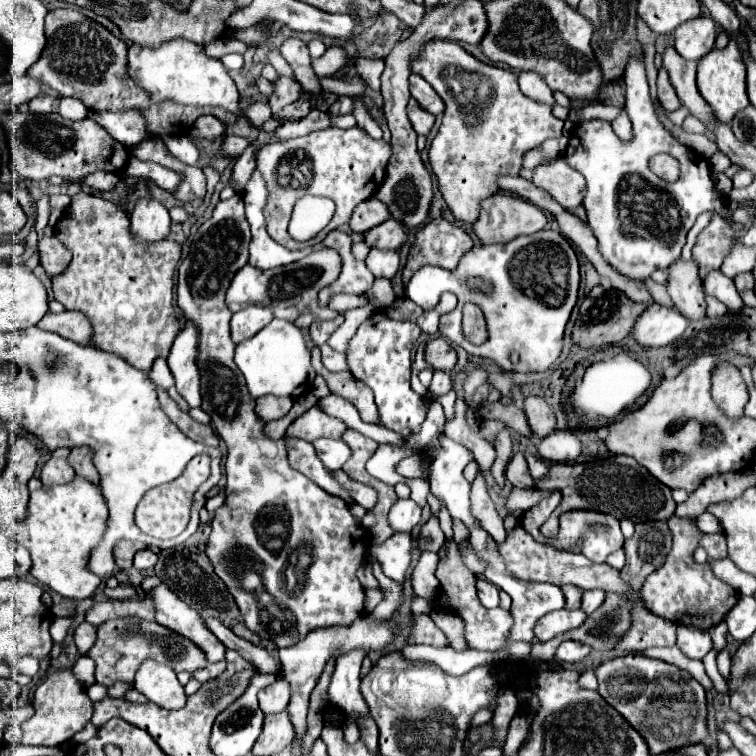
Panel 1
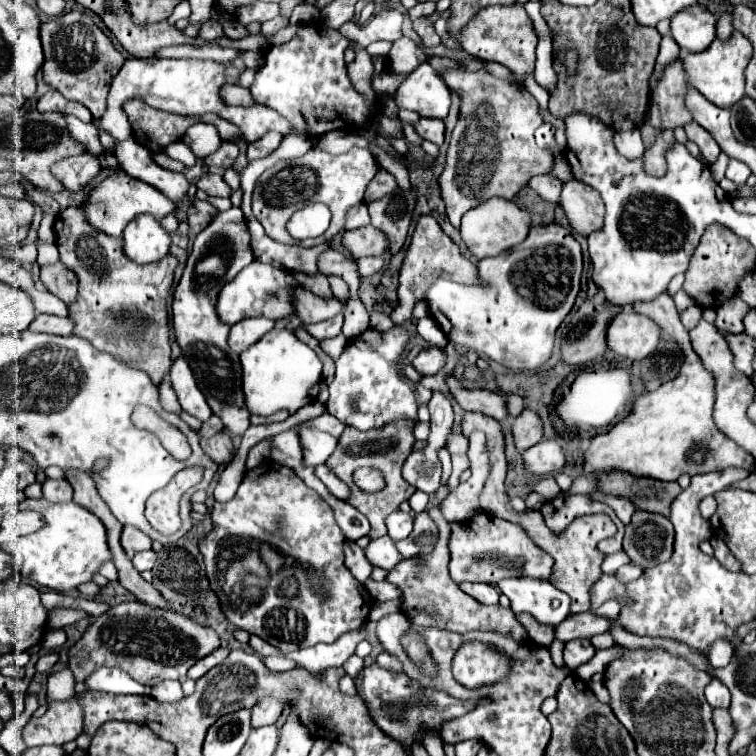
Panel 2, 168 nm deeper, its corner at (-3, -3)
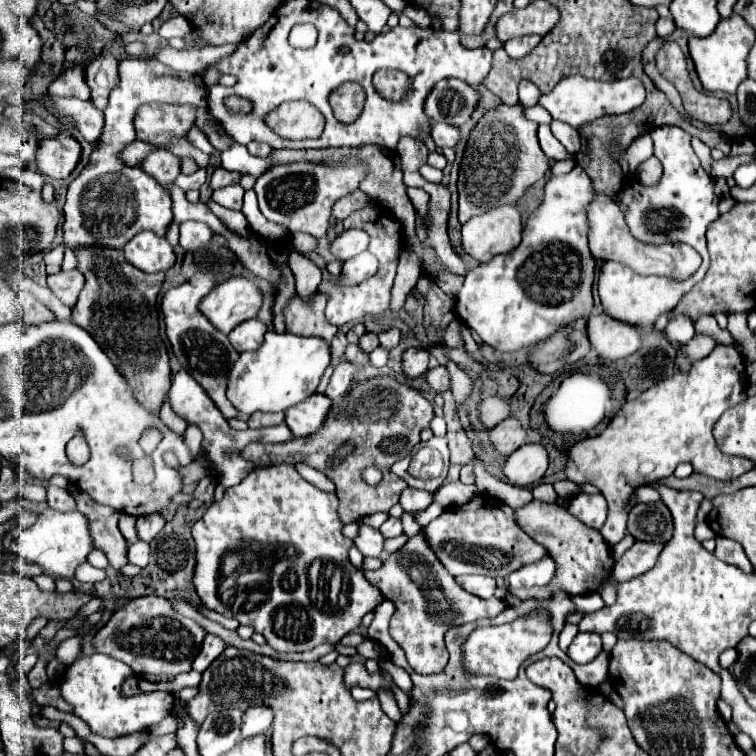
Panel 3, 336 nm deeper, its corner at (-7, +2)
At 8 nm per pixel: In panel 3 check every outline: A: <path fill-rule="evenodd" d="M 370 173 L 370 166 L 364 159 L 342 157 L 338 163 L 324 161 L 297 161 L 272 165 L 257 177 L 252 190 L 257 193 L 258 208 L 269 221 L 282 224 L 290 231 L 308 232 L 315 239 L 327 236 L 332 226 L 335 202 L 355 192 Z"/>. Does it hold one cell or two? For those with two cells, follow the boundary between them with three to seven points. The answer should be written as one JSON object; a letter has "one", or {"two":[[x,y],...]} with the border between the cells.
{"A":"one"}

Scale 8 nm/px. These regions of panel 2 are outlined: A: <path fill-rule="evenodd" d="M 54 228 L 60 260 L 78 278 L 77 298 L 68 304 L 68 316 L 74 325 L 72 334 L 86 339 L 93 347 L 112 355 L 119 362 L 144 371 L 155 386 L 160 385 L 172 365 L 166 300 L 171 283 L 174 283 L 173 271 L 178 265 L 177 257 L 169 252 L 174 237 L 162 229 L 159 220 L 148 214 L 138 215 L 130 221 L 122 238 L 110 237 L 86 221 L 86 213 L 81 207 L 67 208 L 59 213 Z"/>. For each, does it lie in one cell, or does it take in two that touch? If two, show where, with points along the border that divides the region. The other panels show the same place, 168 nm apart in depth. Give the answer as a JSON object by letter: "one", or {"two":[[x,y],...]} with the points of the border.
{"A":{"two":[[122,238],[122,250],[134,262],[139,264],[153,262],[169,253]]}}

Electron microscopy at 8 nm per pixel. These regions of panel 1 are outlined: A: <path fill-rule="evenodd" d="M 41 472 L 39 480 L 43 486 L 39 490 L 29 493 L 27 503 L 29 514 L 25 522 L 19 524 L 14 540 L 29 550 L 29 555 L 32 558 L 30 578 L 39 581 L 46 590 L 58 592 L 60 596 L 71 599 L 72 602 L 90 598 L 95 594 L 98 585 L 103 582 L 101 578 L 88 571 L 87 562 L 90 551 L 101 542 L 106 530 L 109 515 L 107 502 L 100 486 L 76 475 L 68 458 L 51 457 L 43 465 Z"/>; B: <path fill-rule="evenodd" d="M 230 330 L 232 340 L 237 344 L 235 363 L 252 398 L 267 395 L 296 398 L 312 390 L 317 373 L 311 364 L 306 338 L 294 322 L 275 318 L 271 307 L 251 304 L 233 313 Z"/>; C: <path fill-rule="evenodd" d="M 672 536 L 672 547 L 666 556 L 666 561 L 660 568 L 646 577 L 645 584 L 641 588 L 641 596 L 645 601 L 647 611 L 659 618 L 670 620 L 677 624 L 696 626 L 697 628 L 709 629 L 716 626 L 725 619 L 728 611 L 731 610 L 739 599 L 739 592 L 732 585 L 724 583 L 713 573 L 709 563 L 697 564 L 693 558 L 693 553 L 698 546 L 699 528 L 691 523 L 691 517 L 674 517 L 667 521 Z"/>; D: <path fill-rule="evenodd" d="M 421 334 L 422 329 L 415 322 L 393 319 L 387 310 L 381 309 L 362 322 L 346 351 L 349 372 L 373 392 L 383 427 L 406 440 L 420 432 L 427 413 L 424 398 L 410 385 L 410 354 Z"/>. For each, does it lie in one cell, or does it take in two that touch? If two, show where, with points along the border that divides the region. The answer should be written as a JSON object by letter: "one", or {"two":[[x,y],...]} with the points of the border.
{"A":{"two":[[77,475],[67,483],[43,485]]},"B":{"two":[[274,318],[248,339],[237,344]]},"C":"one","D":"one"}

